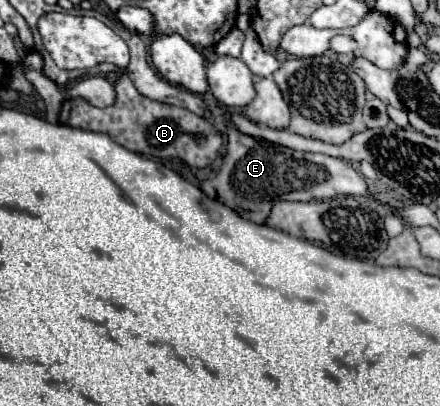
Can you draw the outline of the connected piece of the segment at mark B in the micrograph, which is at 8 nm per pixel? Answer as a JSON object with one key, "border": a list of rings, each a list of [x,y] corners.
{"border":[[[120,74],[114,80],[114,88],[118,88],[116,102],[110,108],[96,108],[82,98],[72,98],[64,102],[58,122],[72,128],[104,132],[116,144],[132,152],[152,158],[180,158],[194,168],[206,168],[218,158],[218,150],[222,148],[222,136],[208,120],[192,114],[186,108],[154,102],[142,96],[138,90],[126,90],[132,88],[132,80],[126,74]]]}

